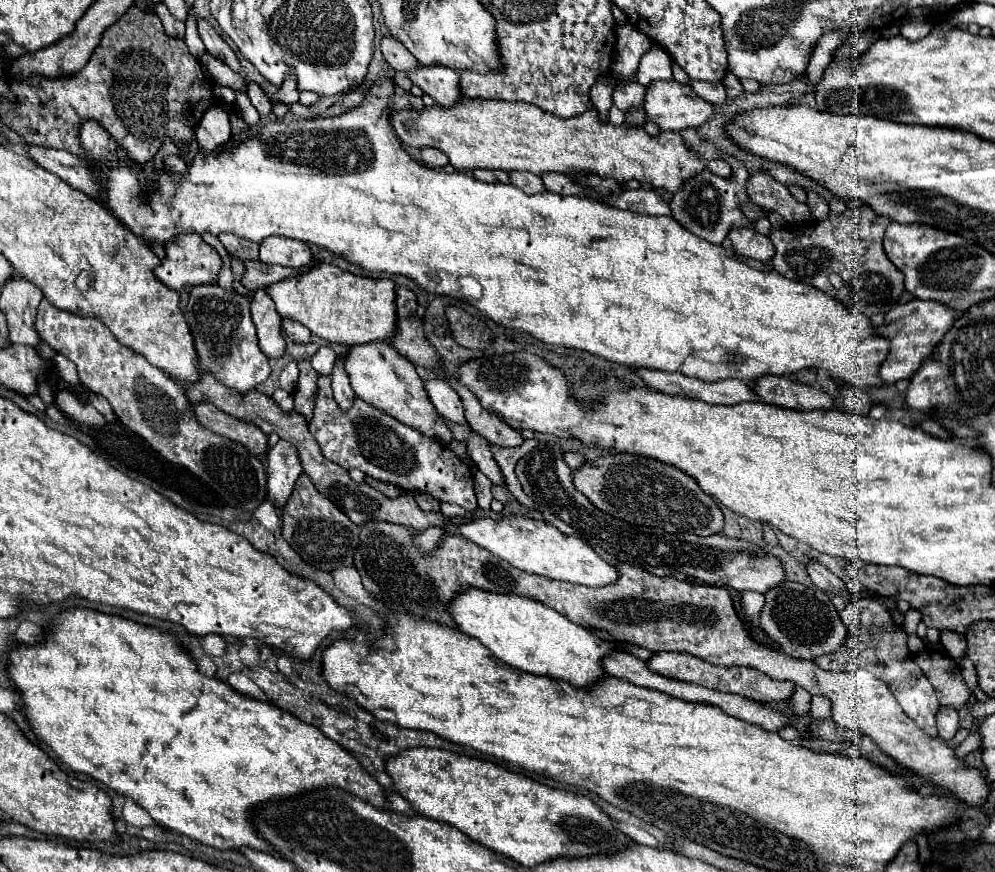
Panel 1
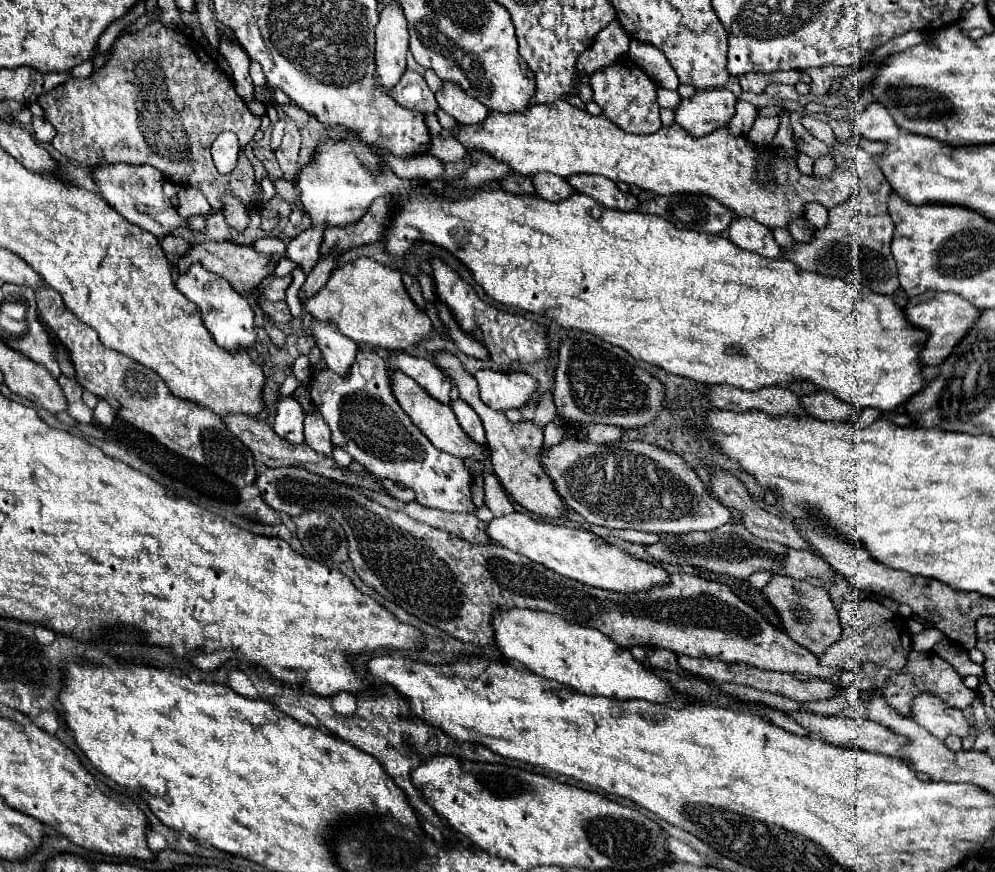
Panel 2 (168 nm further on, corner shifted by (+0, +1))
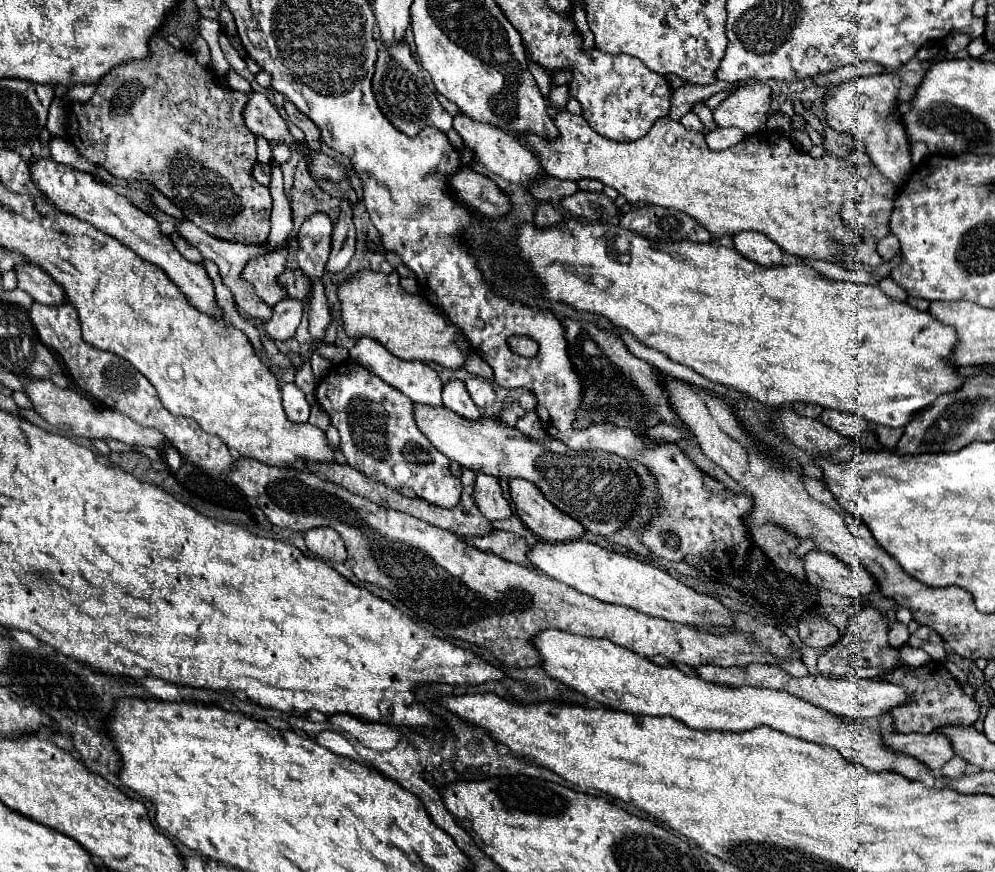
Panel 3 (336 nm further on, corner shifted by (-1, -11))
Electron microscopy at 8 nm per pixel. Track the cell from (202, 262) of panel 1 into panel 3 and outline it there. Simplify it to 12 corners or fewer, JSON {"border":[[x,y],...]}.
{"border":[[285,251],[247,261],[241,279],[269,305],[285,297],[277,285]]}

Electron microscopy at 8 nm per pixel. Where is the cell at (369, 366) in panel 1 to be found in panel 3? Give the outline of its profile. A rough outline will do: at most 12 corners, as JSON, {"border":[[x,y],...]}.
{"border":[[415,403],[419,431],[475,473],[535,483],[611,537],[643,491],[627,459],[537,443]]}

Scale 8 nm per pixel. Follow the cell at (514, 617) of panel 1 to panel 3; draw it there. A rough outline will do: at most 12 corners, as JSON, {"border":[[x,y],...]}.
{"border":[[533,637],[543,671],[605,707],[703,731],[769,725],[869,771],[935,775],[795,695],[705,683],[607,639]]}

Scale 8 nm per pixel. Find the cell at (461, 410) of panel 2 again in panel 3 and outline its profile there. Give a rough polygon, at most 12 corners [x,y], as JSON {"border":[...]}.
{"border":[[461,381],[443,387],[443,405],[467,421],[481,411]]}

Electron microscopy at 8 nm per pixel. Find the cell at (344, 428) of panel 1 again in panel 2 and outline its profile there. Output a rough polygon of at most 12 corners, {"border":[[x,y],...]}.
{"border":[[358,351],[314,373],[332,441],[424,507],[474,511],[464,461],[436,449]]}

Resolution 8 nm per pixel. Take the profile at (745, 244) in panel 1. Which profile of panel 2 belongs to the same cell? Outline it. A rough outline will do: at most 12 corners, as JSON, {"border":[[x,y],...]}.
{"border":[[748,217],[732,219],[728,237],[740,249],[778,259],[772,229]]}

